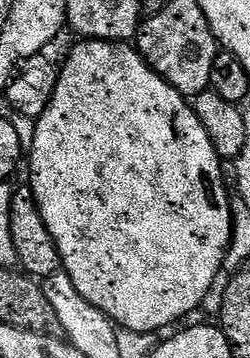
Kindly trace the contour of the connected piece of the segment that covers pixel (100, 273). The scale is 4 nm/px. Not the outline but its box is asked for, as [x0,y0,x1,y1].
[27,40,233,332]

